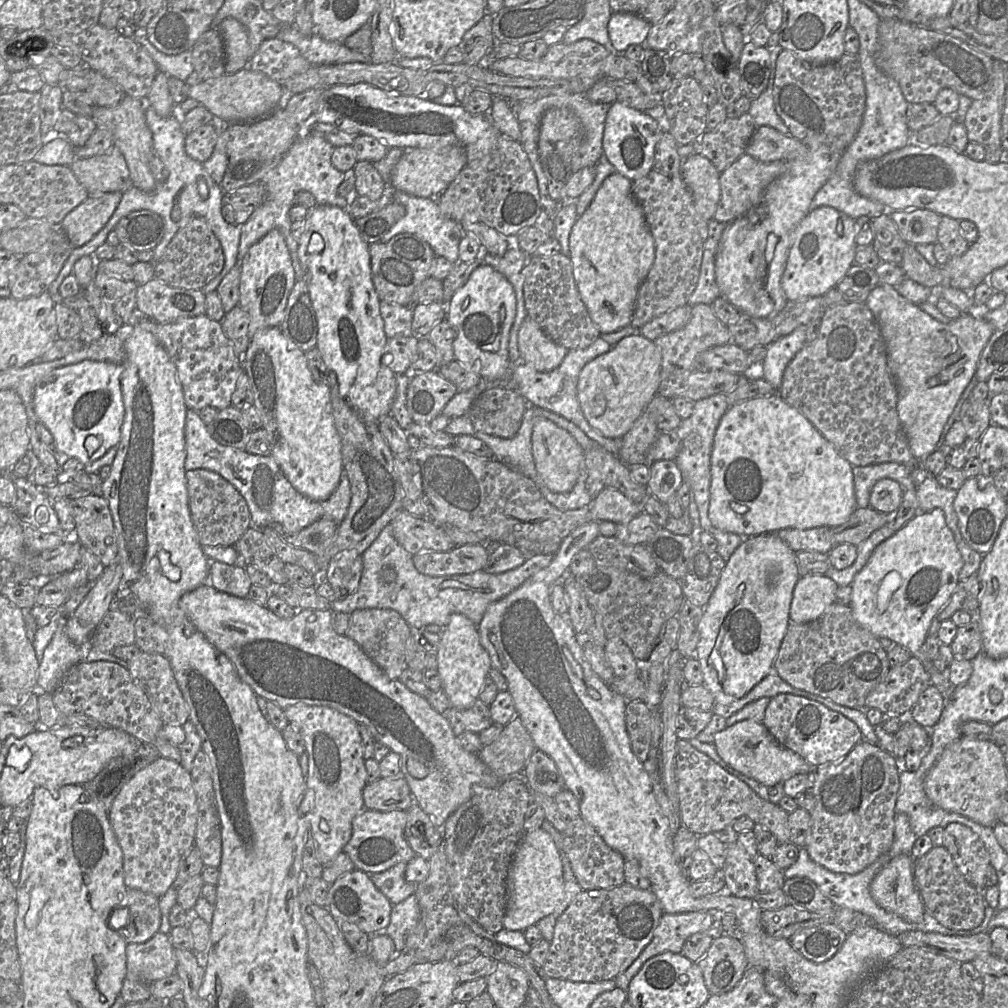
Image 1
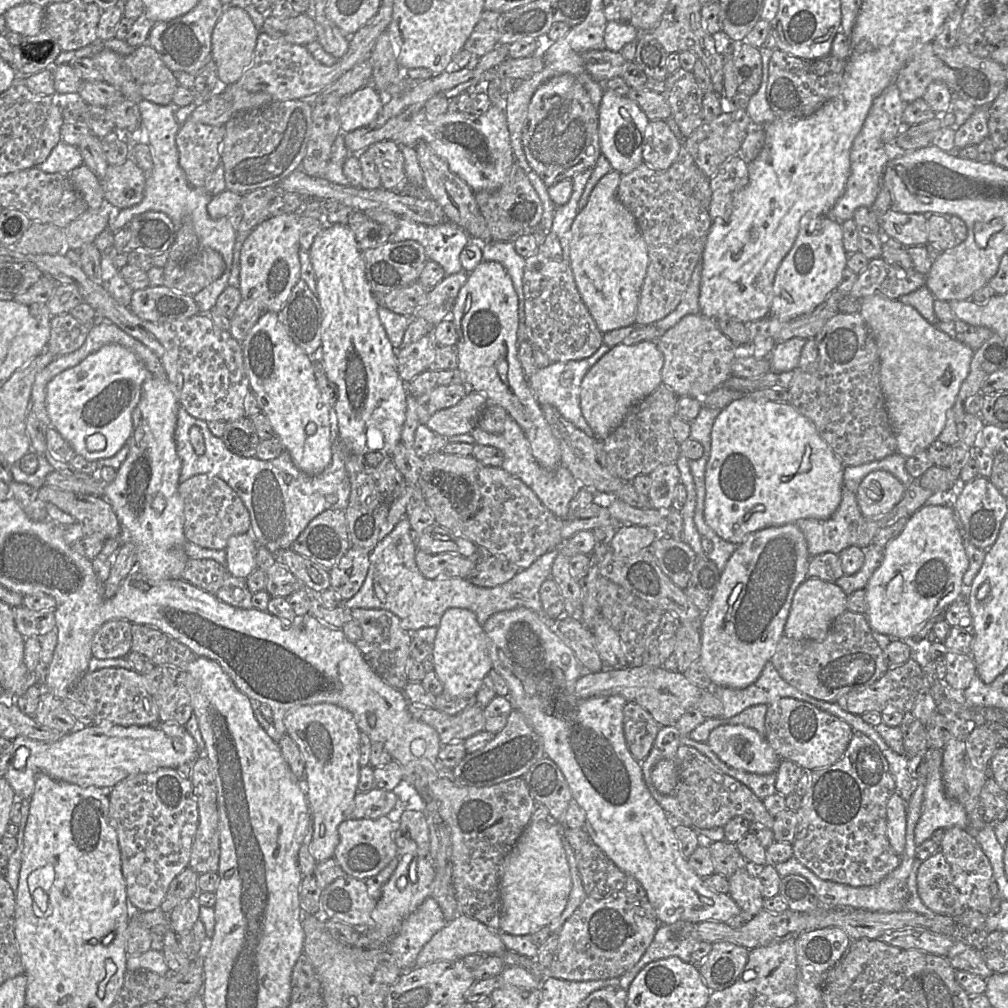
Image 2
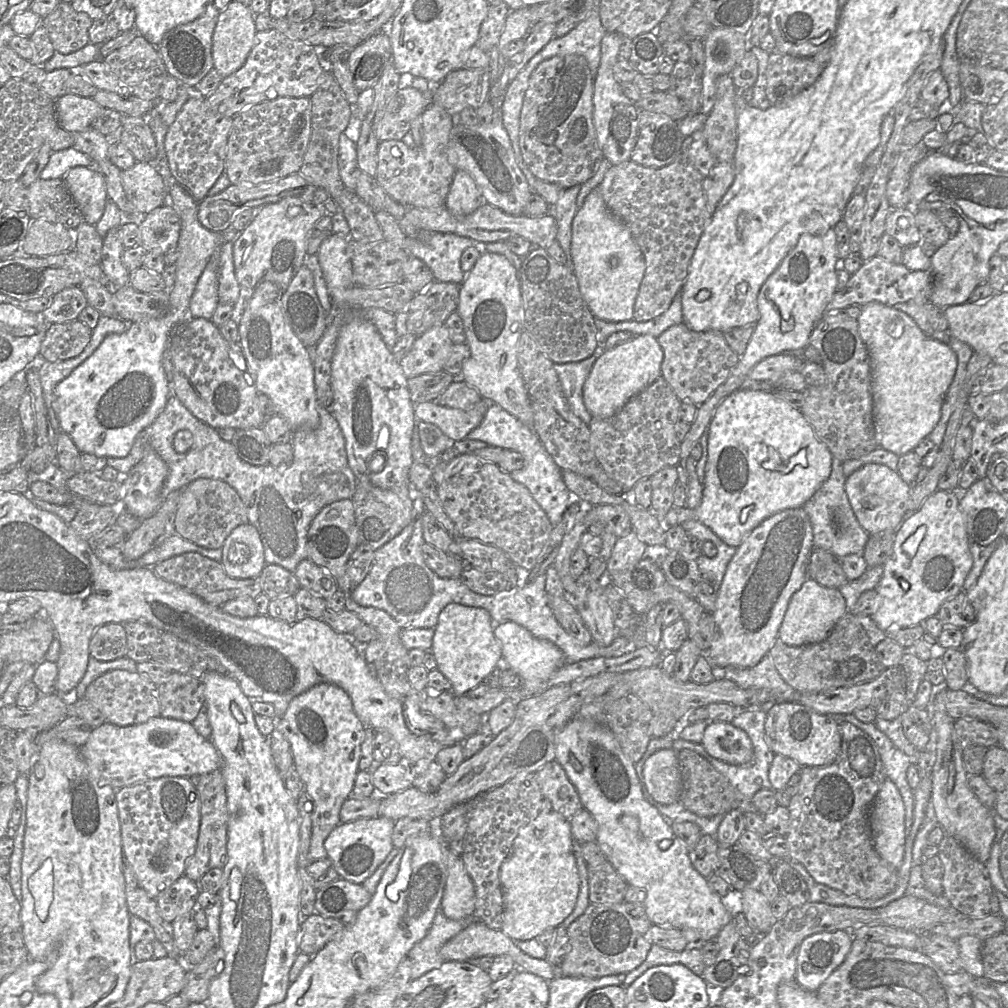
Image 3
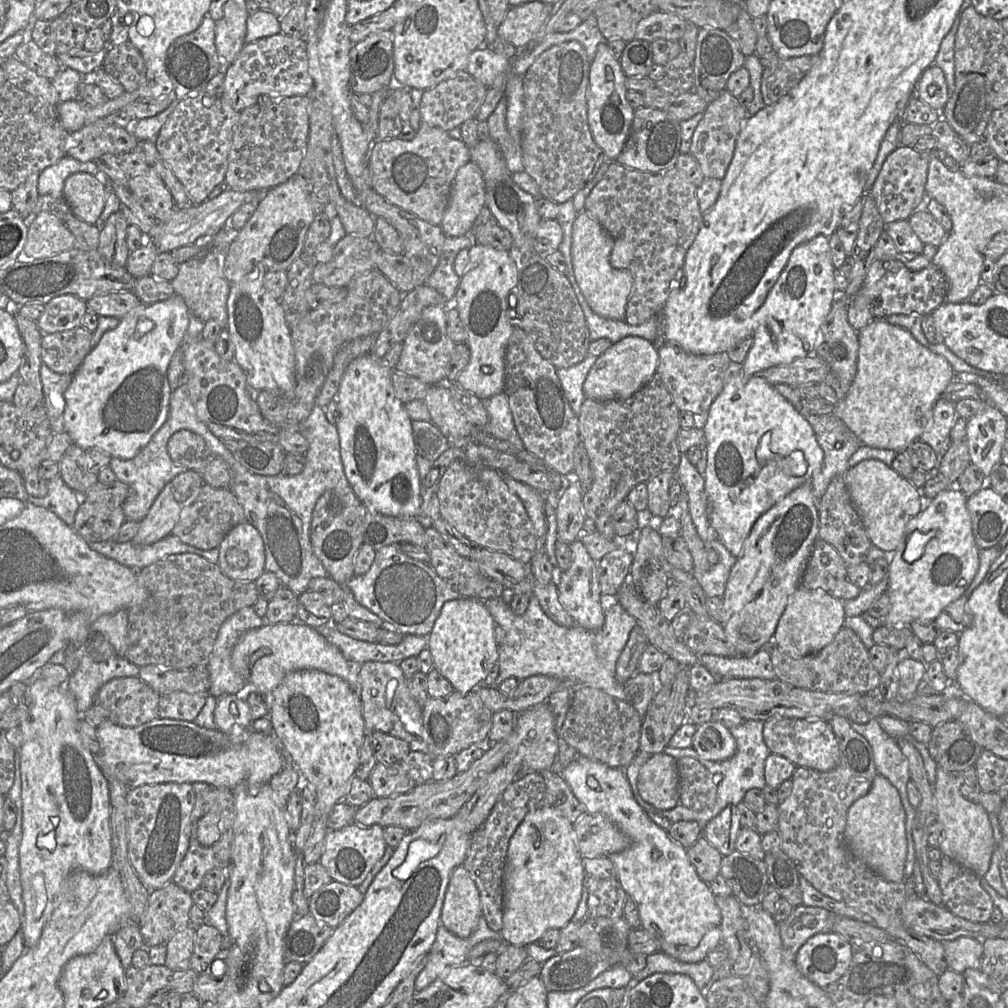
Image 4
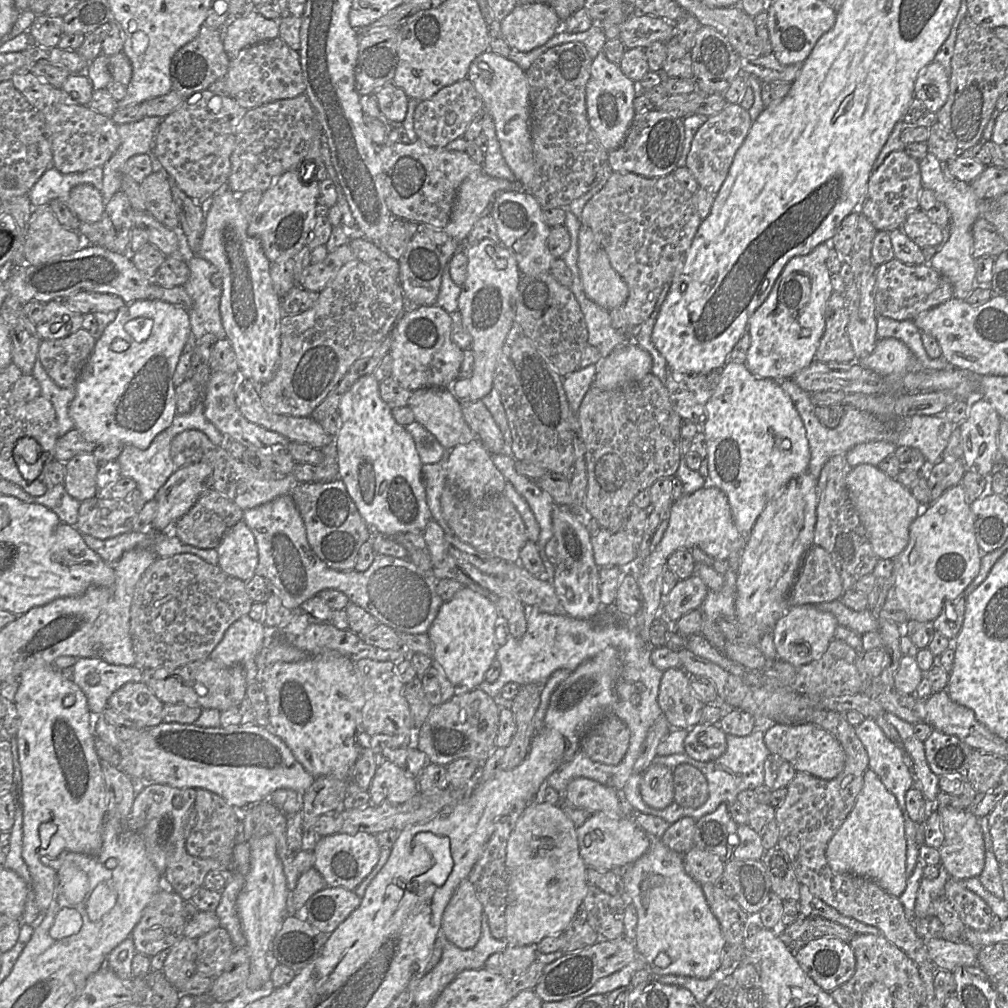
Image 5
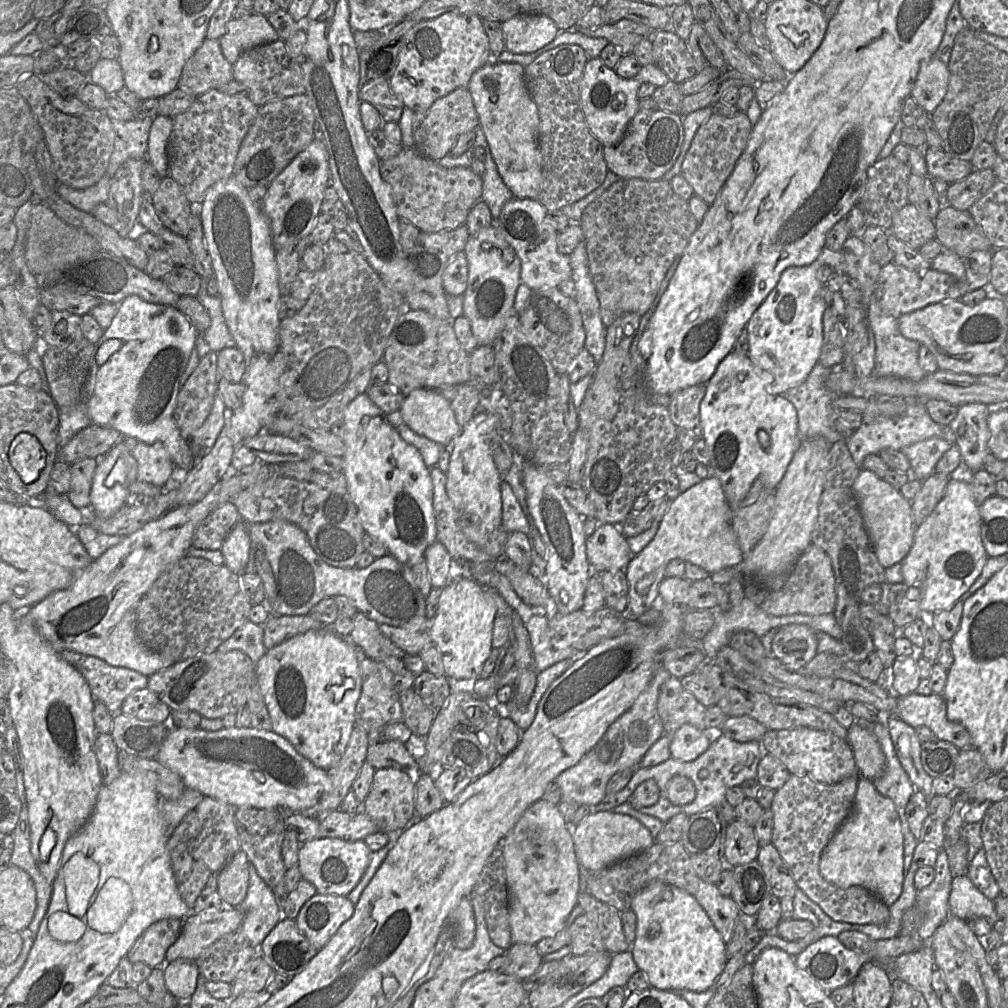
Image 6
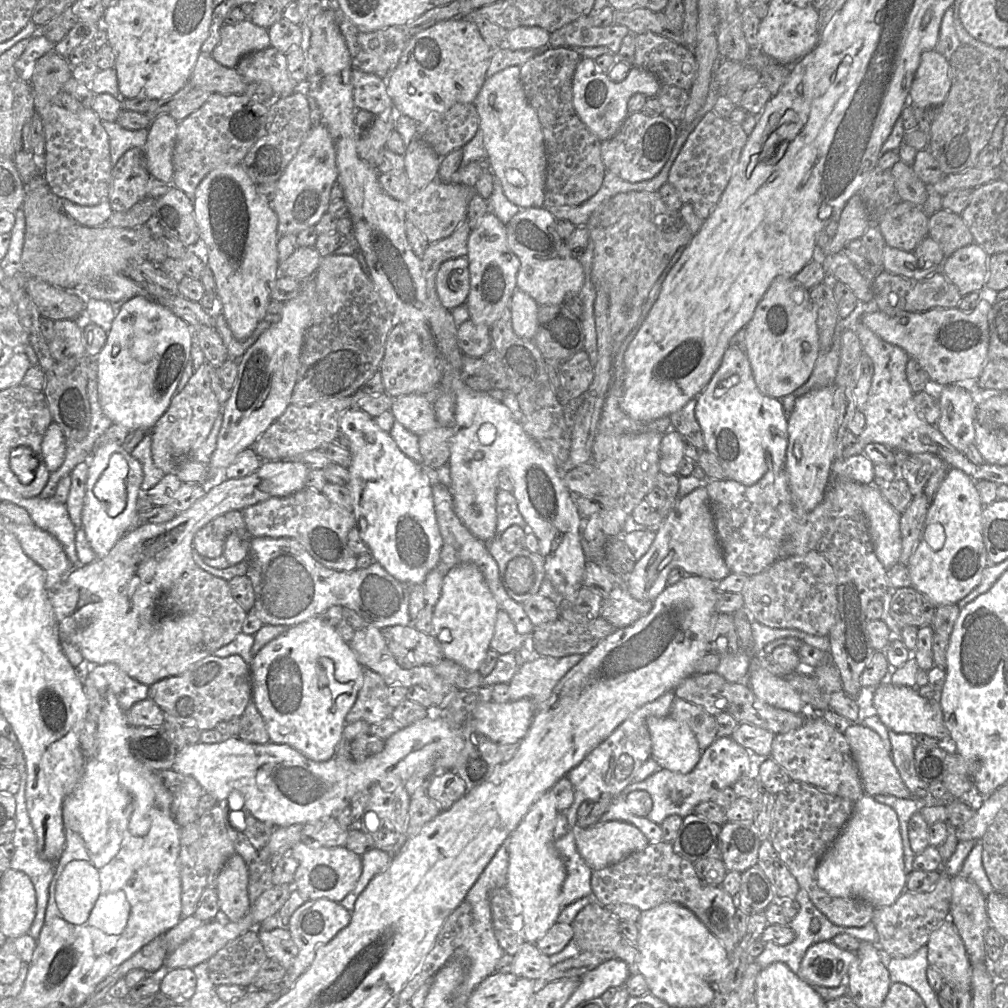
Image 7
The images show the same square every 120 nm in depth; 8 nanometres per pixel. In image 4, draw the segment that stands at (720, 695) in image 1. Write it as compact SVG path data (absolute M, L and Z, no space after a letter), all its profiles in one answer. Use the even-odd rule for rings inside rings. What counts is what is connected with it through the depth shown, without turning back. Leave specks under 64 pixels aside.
M810 483L794 489L754 523L722 597L721 625L738 655L751 656L773 640L778 621L800 585L818 527L818 502Z

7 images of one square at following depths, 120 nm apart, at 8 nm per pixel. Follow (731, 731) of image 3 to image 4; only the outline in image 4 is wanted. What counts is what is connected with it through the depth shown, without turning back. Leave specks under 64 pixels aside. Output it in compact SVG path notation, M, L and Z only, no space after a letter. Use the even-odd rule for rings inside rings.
M712 720L697 726L692 739L692 748L703 759L722 761L735 754L737 744L727 727Z

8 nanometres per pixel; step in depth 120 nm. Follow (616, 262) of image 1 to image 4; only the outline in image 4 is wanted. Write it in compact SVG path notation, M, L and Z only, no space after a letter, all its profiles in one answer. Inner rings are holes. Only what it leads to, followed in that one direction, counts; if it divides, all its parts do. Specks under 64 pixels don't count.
M585 211L577 213L573 224L571 249L576 281L595 313L609 319L625 320L634 279L629 270L617 269L611 265L610 254L613 246L613 238L596 220Z

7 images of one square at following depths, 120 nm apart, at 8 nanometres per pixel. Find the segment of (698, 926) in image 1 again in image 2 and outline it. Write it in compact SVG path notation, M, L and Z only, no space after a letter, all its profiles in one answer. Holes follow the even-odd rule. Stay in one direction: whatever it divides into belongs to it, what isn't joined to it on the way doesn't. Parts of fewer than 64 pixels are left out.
M679 921L674 924L660 924L652 943L641 959L620 977L620 986L627 991L637 974L649 963L676 956L686 963L696 945L701 942L693 937L695 923Z

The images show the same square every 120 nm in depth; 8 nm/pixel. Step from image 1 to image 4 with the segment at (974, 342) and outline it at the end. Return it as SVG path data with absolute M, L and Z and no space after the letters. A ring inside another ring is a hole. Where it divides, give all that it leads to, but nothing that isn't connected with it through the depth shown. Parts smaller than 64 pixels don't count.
M874 319L858 331L859 349L857 372L843 400L838 401L833 413L867 446L894 450L905 449L933 423L933 408L936 401L953 381L955 374L951 364L942 355L920 344L905 328L892 325L885 319Z

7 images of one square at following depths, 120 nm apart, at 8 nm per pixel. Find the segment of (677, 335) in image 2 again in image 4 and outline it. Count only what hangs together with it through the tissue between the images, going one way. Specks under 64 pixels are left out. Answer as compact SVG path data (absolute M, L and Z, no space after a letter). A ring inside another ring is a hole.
M665 342L658 348L659 360L657 371L680 412L690 412L698 418L704 418L711 404L721 393L731 372L740 369L741 364L734 364L727 352L710 355L689 353L676 344Z

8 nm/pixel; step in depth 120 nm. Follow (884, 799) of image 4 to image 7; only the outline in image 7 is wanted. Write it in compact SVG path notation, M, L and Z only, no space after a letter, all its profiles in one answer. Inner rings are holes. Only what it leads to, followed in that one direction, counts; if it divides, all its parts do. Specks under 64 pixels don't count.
M864 793L854 803L849 819L821 857L815 873L818 886L829 895L860 899L874 908L881 908L892 905L905 891L904 867L903 844L896 812L890 806L879 803L873 796Z

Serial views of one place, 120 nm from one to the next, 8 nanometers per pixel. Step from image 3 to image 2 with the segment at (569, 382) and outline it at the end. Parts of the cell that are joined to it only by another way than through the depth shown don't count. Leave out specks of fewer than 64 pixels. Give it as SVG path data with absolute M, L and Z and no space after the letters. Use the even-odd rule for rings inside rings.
M602 343L597 351L591 356L580 360L555 361L551 362L547 367L538 368L529 378L527 378L529 387L535 395L540 405L550 404L554 406L559 413L567 420L572 422L577 428L584 431L590 436L595 436L590 425L584 418L580 407L580 388L583 377L588 370L605 354L611 347ZM564 369L570 369L573 372L573 379L564 386L561 383L561 375Z

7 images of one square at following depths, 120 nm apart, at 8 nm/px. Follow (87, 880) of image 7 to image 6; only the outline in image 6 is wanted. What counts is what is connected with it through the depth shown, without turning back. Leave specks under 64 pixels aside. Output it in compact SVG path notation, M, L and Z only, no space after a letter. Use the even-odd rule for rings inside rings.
M78 852L63 865L62 873L67 912L82 919L99 882L99 867L92 859Z

